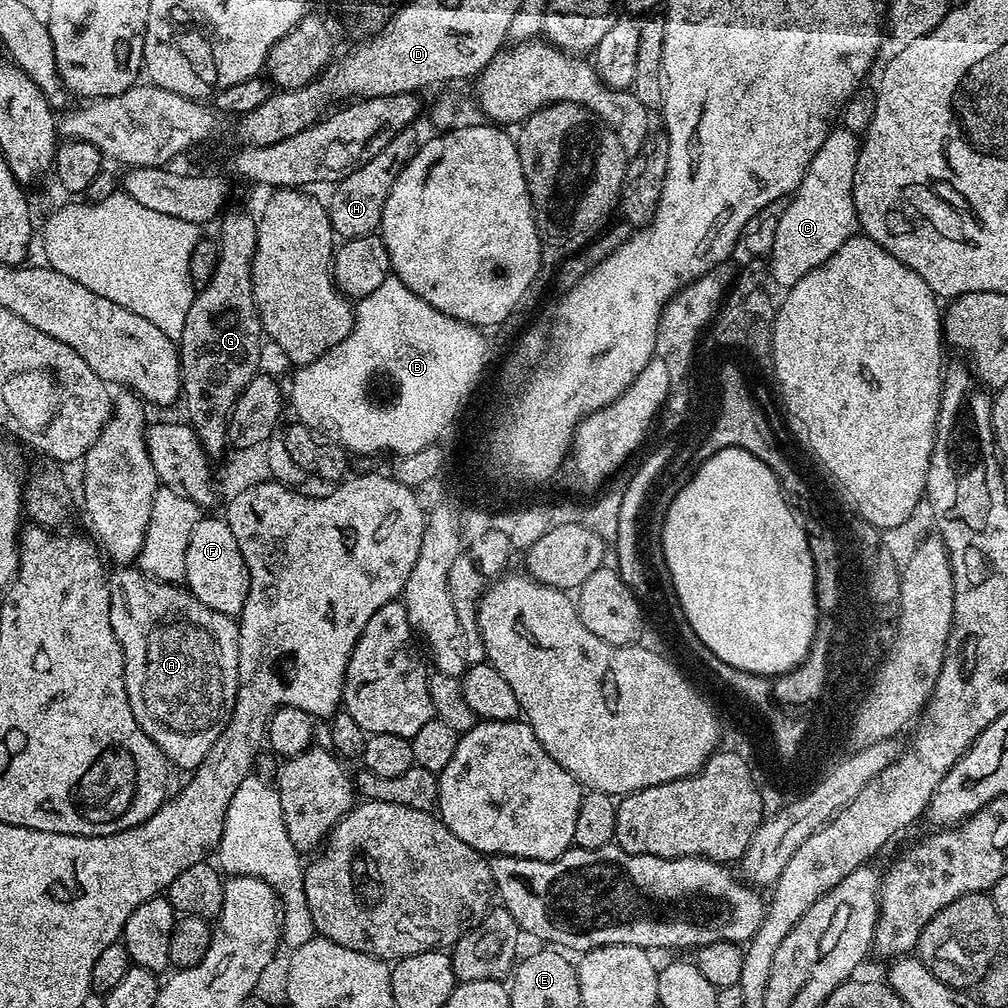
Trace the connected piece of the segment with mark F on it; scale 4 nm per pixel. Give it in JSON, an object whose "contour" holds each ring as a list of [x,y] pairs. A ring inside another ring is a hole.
{"contour":[[[202,516],[195,524],[187,543],[184,577],[187,589],[204,606],[233,618],[240,614],[249,593],[249,572],[225,519]]]}

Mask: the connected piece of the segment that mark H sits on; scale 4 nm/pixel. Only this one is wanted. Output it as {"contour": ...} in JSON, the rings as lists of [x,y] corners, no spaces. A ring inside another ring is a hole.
{"contour":[[[415,127],[404,128],[374,158],[367,160],[358,170],[352,171],[346,179],[335,185],[334,194],[330,202],[328,201],[327,209],[331,218],[332,231],[339,239],[373,235],[379,229],[386,198],[389,197],[398,174],[420,149],[422,138],[416,131]]]}

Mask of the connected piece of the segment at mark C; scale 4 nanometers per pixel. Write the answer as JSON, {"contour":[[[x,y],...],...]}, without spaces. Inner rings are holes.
{"contour":[[[837,126],[822,142],[806,174],[778,222],[770,253],[772,280],[787,290],[794,287],[810,270],[820,268],[851,236],[857,235],[858,221],[854,206],[854,170],[858,166],[860,140],[849,128]]]}

